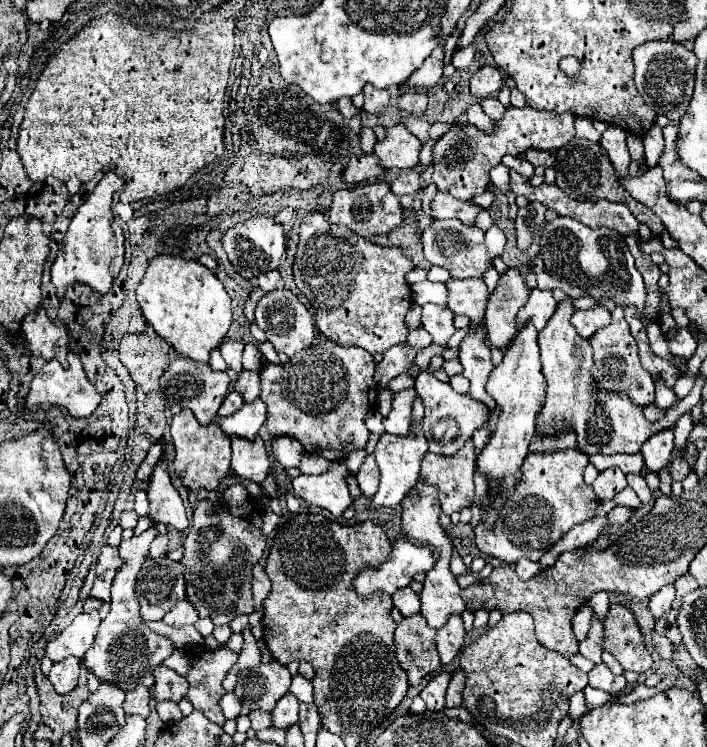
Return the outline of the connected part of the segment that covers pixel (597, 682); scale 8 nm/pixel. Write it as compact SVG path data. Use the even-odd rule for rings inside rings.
M604 663L594 665L594 669L592 669L588 675L590 675L590 687L602 689L602 691L606 691L606 693L610 693L610 695L618 695L618 693L622 693L622 689L626 687L624 675L616 677Z

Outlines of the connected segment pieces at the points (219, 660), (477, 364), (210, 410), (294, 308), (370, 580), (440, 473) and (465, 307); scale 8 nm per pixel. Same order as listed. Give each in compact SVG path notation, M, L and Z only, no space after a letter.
M218 647L216 651L202 649L192 657L192 665L188 671L190 689L186 693L186 699L194 705L194 709L204 711L204 715L216 725L224 725L226 721L220 713L218 701L226 693L222 689L222 681L236 659L238 653L228 647Z
M472 323L468 327L468 335L460 343L458 359L464 367L462 375L470 381L470 395L484 405L488 405L490 413L494 411L494 399L486 393L486 381L494 369L490 361L490 349L484 343L486 327L484 323Z
M176 357L170 363L168 371L162 375L160 387L162 387L162 393L164 393L164 397L166 397L166 401L170 405L180 405L184 409L190 409L202 425L208 425L208 423L212 423L216 419L220 403L228 395L230 377L226 373L212 371L210 365L204 363L204 361L192 361L192 359Z
M276 289L272 293L266 293L258 301L258 305L256 305L256 323L266 333L268 343L272 343L272 347L278 353L286 353L288 357L292 357L300 349L310 347L312 341L314 341L314 331L316 331L314 317L298 301L298 297L292 291L288 291L288 289Z
M398 539L392 547L390 559L380 565L380 569L362 571L354 579L354 587L360 597L368 597L372 591L384 591L392 595L392 591L412 583L414 573L430 571L434 563L436 559L430 545L418 545L408 539Z
M468 441L464 443L464 447L452 455L452 457L442 457L442 455L432 455L432 453L426 453L422 463L420 463L420 473L418 473L418 479L422 479L424 483L432 485L438 489L438 499L440 499L440 509L446 513L446 515L452 515L454 511L460 511L464 507L470 507L472 499L474 499L474 481L472 481L472 475L474 475L474 469L476 469L476 453L474 453L474 443Z
M448 279L446 307L454 315L466 315L470 321L484 319L484 307L488 303L488 289L482 279Z

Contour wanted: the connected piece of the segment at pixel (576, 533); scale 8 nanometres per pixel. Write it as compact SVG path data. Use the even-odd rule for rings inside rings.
M606 515L604 517L594 517L590 521L584 521L582 525L576 525L572 531L568 531L568 535L564 535L564 539L560 539L550 551L546 551L540 557L540 567L552 567L556 563L556 559L564 553L564 551L574 551L578 547L584 547L586 543L592 543L600 537L600 533L606 529Z

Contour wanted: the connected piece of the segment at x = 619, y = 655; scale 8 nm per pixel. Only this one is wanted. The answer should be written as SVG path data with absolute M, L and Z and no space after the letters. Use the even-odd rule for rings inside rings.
M622 605L610 607L610 613L604 621L604 651L612 653L624 671L646 673L652 667L652 655L642 641L638 623L630 609Z

